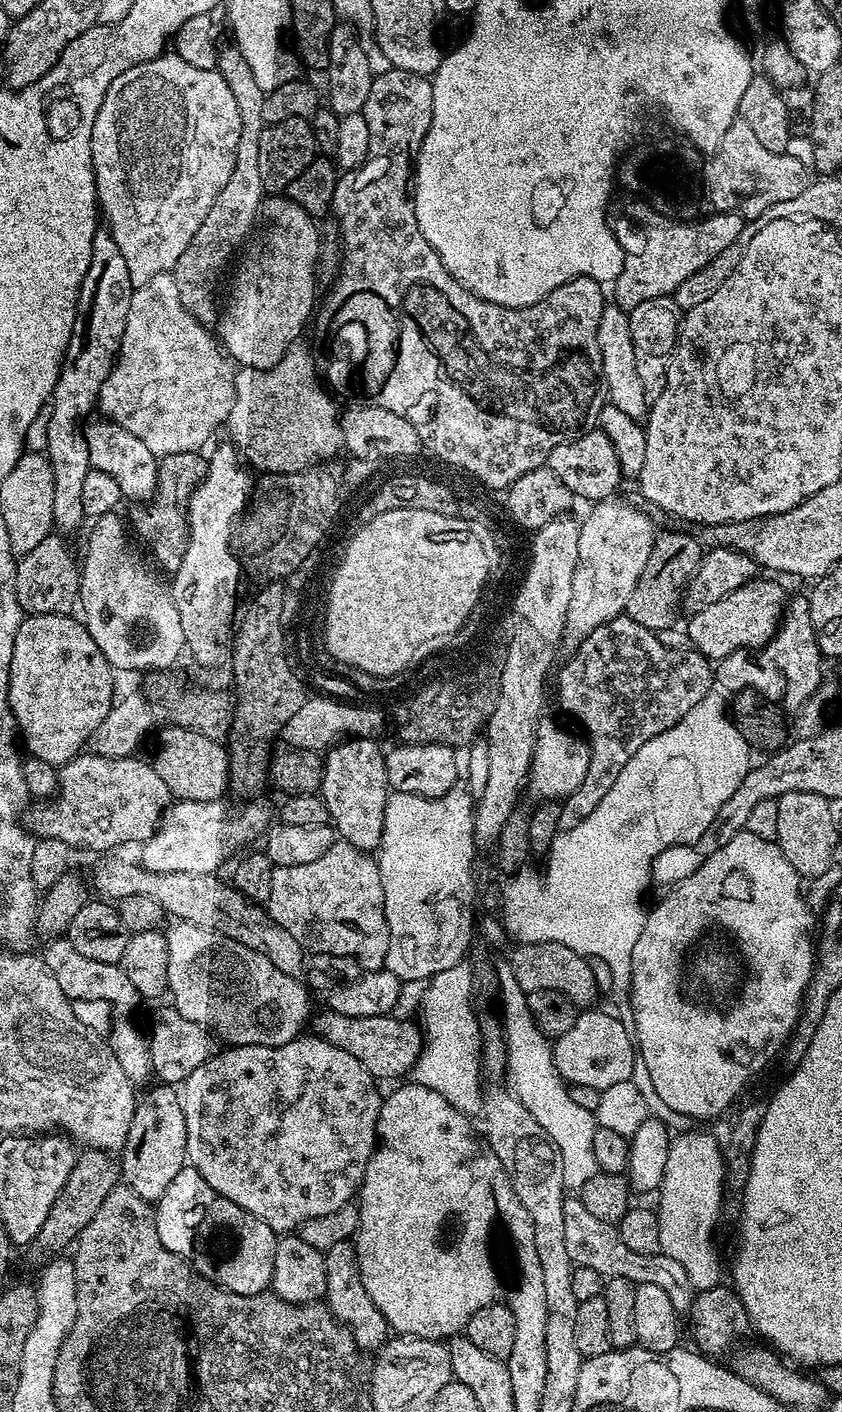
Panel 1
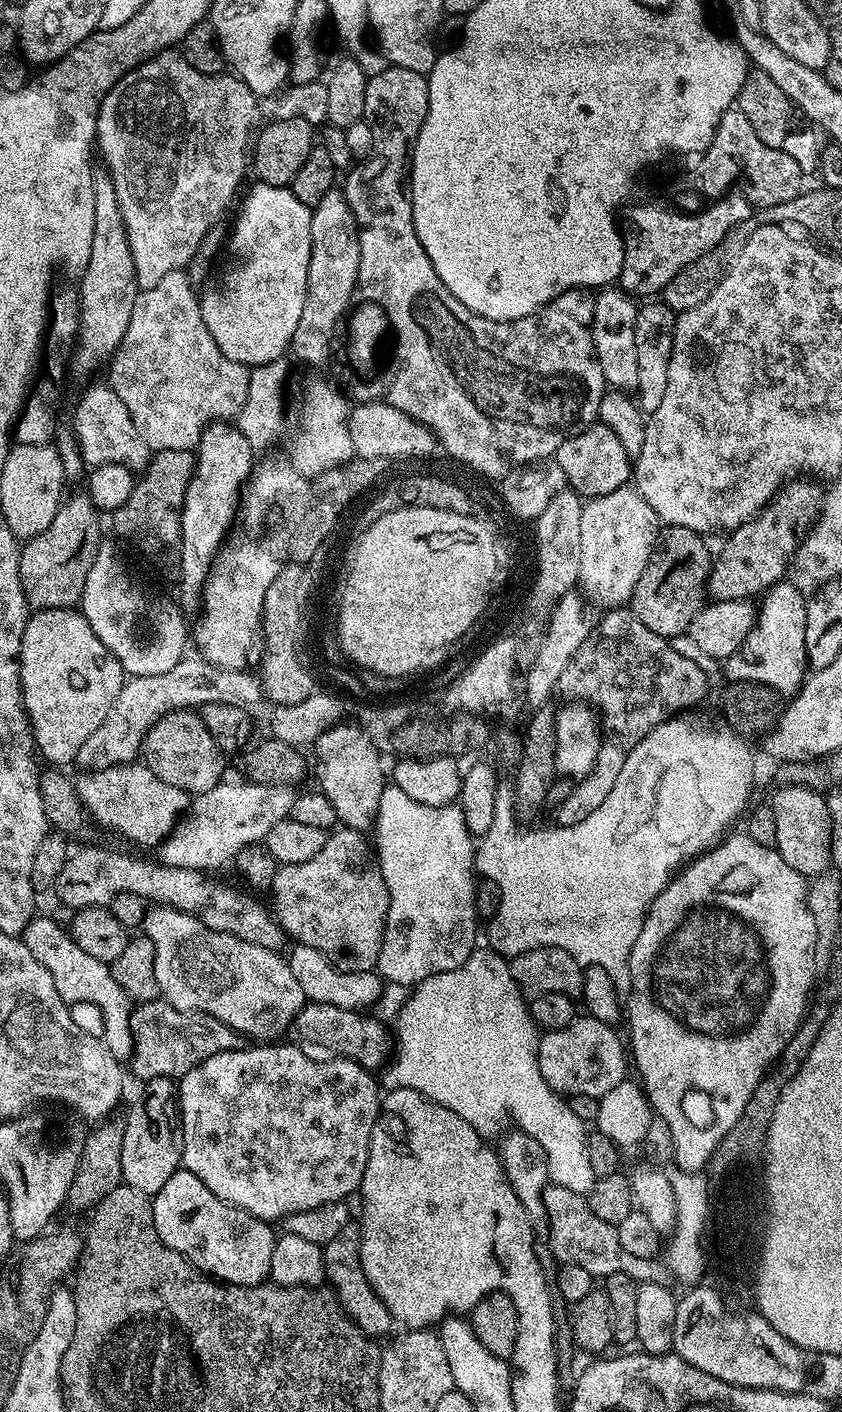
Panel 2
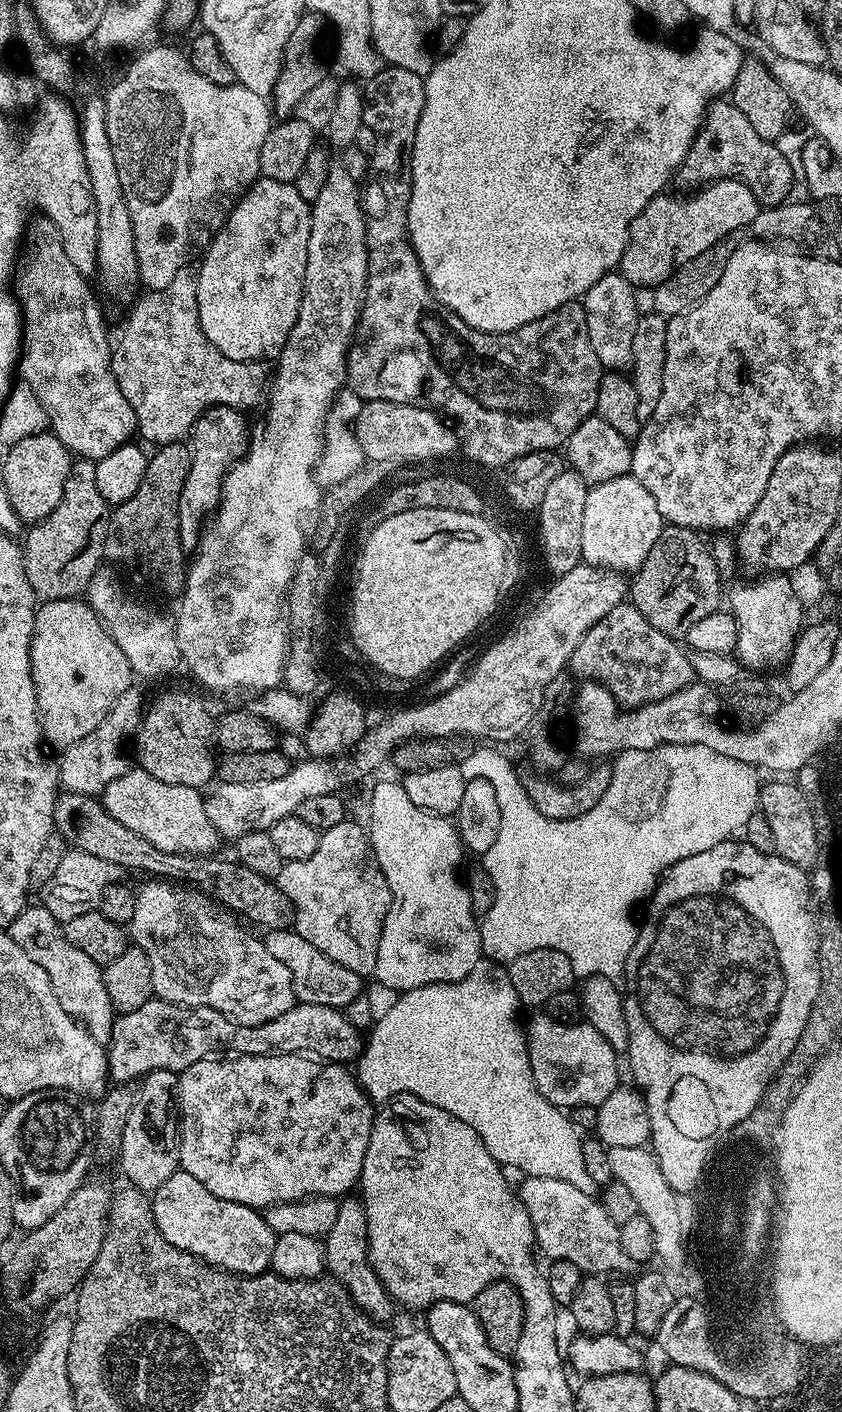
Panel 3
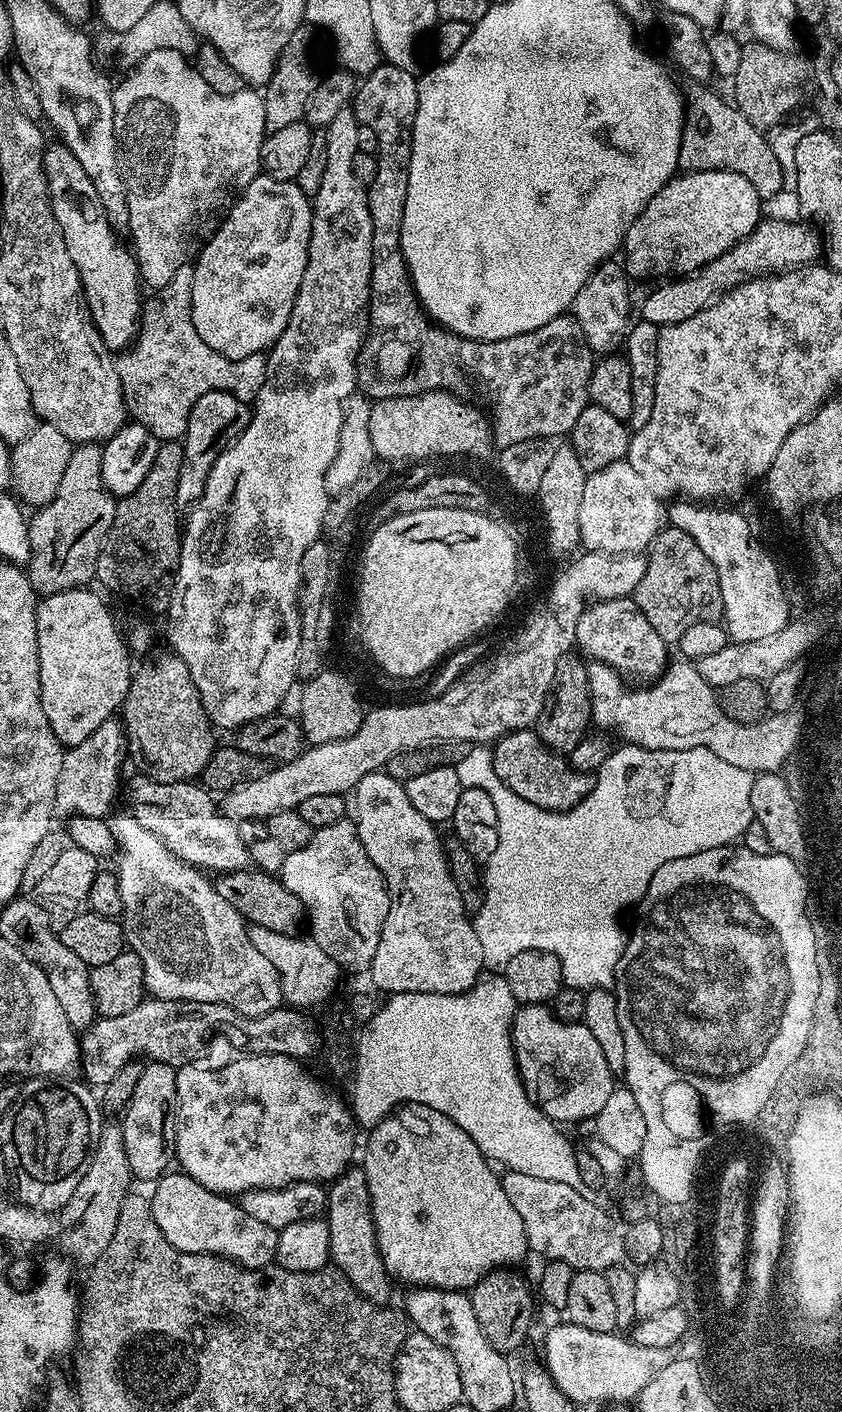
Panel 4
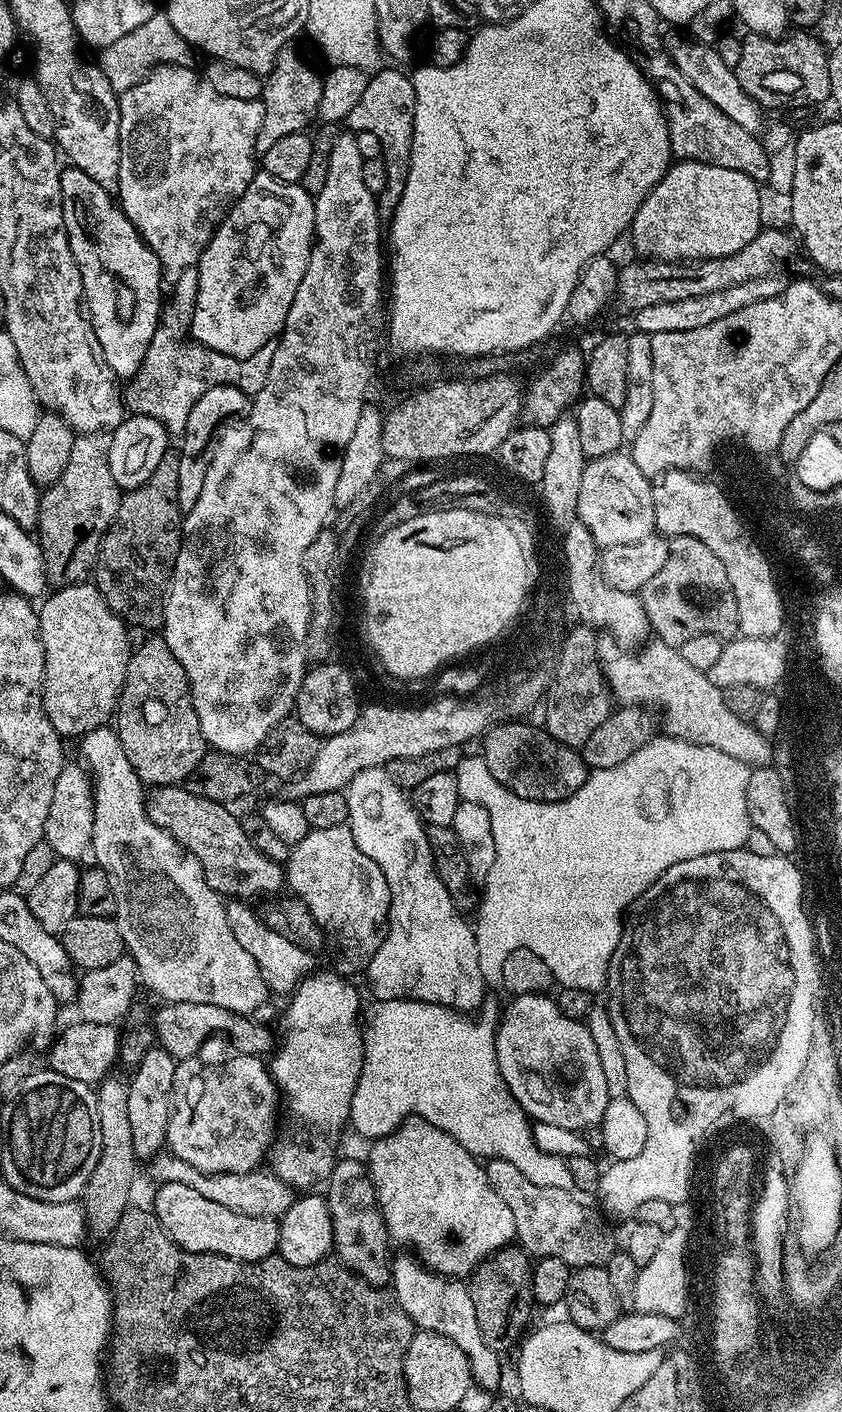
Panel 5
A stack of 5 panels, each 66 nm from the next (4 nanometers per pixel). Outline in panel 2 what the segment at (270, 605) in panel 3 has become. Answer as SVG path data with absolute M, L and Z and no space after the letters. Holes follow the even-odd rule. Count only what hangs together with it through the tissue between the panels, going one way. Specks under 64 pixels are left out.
M333 190L312 209L312 249L310 274L306 282L306 306L298 318L298 330L290 349L304 364L324 364L331 354L332 335L349 315L356 294L360 266L360 229L343 191ZM341 319L341 320L340 320ZM283 459L264 460L255 465L252 475L249 476L247 484L242 489L240 507L238 509L239 523L244 523L244 528L252 532L250 536L229 535L226 543L221 547L220 555L216 557L216 563L212 566L212 572L208 575L208 581L204 584L204 594L198 605L200 621L194 624L194 648L201 657L211 664L217 664L220 668L236 668L244 670L249 667L248 659L252 656L252 647L256 639L262 636L262 621L265 619L264 599L270 590L270 586L276 581L276 559L269 555L266 546L258 544L258 535L264 527L264 511L269 502L273 501L282 490L287 490L290 485L297 483L297 469L289 466Z

